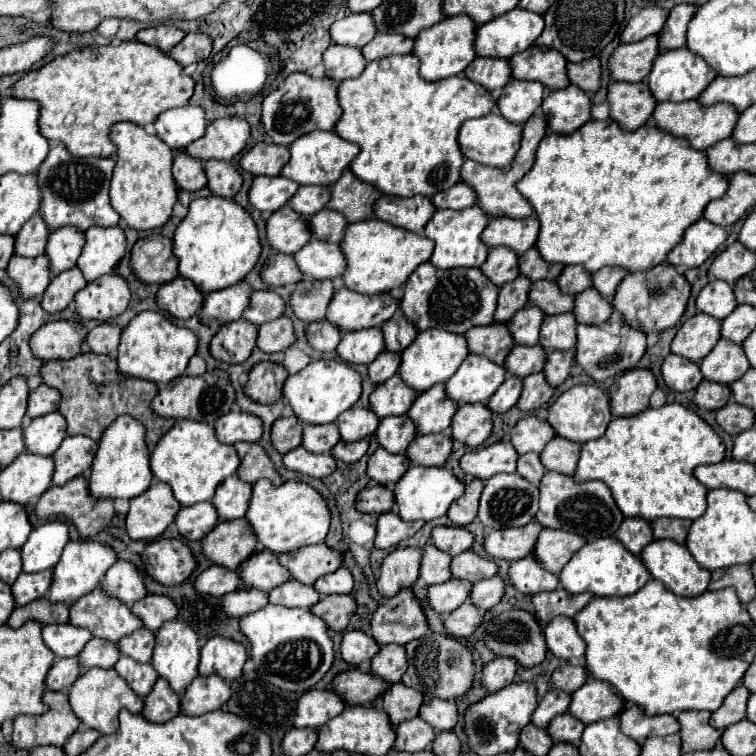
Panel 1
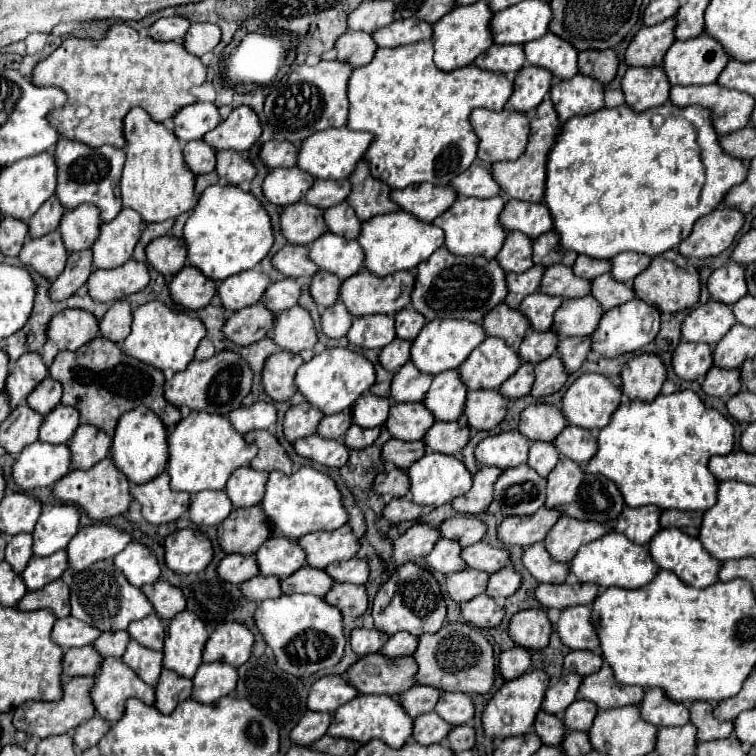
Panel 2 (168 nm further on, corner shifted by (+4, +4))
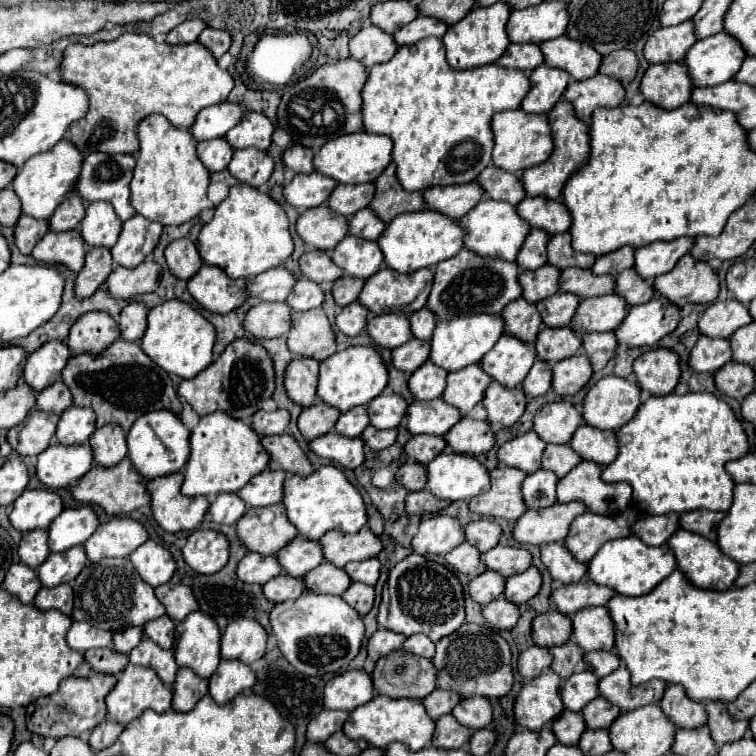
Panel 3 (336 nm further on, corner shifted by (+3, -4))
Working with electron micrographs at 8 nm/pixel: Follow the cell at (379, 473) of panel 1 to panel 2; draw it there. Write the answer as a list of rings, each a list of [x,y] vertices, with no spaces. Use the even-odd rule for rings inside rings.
[[[391,439],[383,445],[383,461],[395,463],[401,469],[409,469],[417,459],[425,455],[425,441],[401,441],[401,439]]]

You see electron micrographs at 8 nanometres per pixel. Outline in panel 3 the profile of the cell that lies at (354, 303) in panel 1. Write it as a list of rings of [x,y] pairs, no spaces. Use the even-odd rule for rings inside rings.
[[[382,267],[370,279],[364,281],[364,287],[362,287],[360,295],[358,295],[358,303],[362,303],[374,315],[392,313],[396,309],[400,313],[414,313],[414,311],[424,307],[426,297],[430,293],[430,285],[432,285],[432,271],[430,269],[420,269],[420,271],[414,271],[414,273],[402,275],[402,273],[394,273],[394,271],[386,269],[386,267]]]

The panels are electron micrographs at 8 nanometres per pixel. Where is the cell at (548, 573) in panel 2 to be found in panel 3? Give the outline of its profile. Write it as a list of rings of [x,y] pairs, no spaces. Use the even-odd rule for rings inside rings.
[[[550,543],[542,547],[540,559],[548,569],[550,577],[564,585],[578,583],[586,575],[586,565],[580,561],[574,561],[562,543]]]

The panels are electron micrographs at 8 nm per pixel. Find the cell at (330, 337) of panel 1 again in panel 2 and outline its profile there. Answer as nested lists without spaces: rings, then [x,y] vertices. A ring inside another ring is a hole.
[[[341,301],[327,307],[325,313],[321,315],[323,333],[327,337],[333,337],[333,339],[339,339],[339,337],[347,335],[349,327],[351,327],[351,321],[353,321],[353,315],[345,309],[345,305]]]

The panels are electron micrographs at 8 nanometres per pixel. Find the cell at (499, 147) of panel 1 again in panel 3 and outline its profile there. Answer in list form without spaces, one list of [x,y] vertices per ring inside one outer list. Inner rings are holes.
[[[522,109],[502,111],[492,117],[492,133],[492,163],[508,173],[518,173],[522,169],[534,167],[550,155],[550,125],[546,125],[546,115],[528,115]]]

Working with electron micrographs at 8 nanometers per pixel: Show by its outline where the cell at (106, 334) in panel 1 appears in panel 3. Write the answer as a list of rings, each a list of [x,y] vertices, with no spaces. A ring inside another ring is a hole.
[[[130,301],[120,317],[118,317],[118,325],[120,325],[120,339],[126,341],[138,341],[142,337],[142,333],[146,331],[146,313],[148,309],[142,303]]]

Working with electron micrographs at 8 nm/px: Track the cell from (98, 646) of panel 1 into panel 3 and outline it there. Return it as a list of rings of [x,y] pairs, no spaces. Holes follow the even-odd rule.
[[[126,629],[122,633],[114,633],[114,651],[128,655],[142,639],[142,629]]]

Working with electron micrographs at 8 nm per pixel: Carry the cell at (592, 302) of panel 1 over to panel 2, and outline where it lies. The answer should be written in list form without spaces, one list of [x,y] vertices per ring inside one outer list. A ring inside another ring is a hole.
[[[611,273],[601,275],[597,279],[593,279],[593,289],[591,295],[605,307],[605,311],[623,305],[625,301],[633,301],[635,299],[635,291],[631,285],[615,281],[615,277],[611,277]]]

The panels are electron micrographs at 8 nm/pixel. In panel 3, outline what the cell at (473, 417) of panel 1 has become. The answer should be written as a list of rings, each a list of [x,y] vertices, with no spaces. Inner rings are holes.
[[[492,381],[488,385],[488,389],[486,389],[486,393],[484,393],[482,405],[484,405],[486,413],[488,413],[490,425],[500,423],[500,427],[510,427],[524,413],[526,397],[524,397],[520,387],[506,389],[506,387]]]

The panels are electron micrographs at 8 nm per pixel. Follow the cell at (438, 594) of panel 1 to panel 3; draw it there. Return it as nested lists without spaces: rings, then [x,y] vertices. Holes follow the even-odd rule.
[[[484,571],[482,575],[474,577],[468,583],[468,595],[478,605],[486,605],[502,597],[502,589],[504,589],[504,579],[500,573],[494,573],[494,571]]]

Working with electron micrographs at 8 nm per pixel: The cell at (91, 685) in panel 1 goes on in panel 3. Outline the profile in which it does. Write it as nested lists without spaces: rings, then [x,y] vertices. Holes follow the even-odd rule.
[[[128,663],[118,677],[118,683],[106,697],[108,719],[126,725],[144,709],[158,713],[170,709],[170,689],[162,685],[152,669],[142,669]]]

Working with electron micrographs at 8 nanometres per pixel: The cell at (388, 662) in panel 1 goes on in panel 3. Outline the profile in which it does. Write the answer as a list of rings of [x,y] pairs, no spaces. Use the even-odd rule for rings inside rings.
[[[416,633],[416,635],[410,635],[406,641],[404,641],[404,651],[408,653],[414,653],[414,655],[420,655],[420,657],[432,657],[434,655],[434,643],[422,635],[422,633]]]

